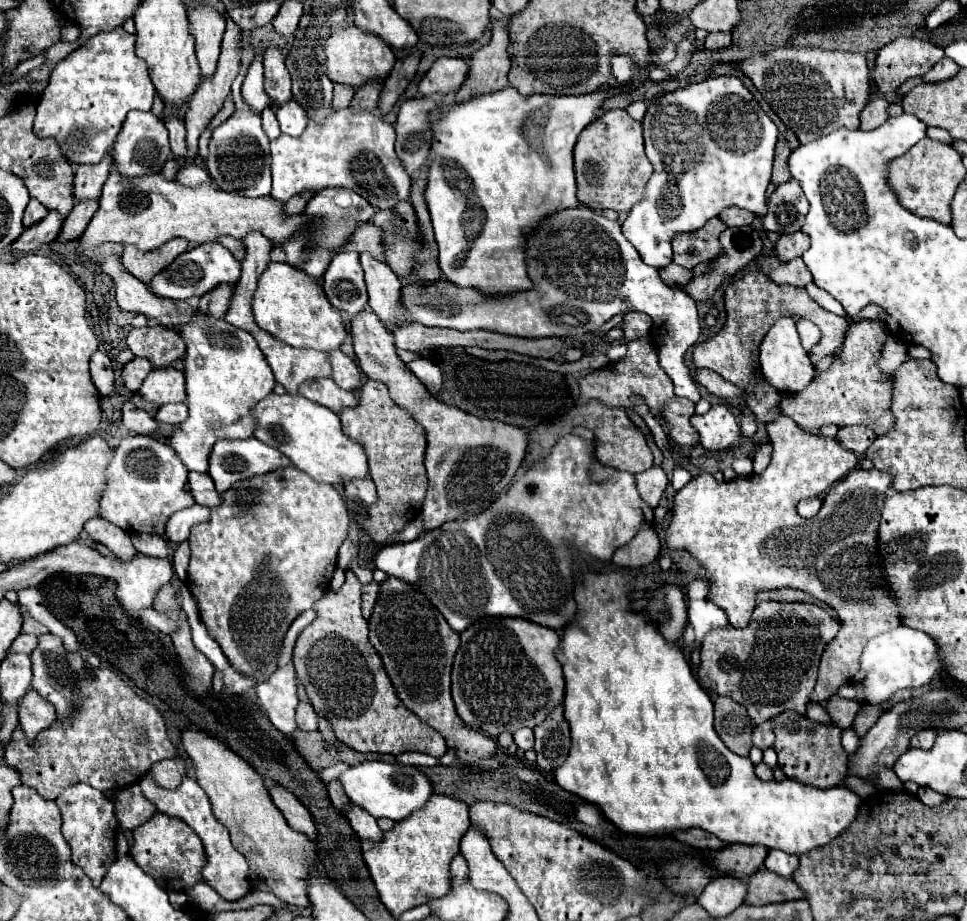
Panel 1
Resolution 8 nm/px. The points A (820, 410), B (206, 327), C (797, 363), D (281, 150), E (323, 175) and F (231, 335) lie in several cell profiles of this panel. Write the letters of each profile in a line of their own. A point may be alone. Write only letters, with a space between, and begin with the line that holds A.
A
B F
C
D E

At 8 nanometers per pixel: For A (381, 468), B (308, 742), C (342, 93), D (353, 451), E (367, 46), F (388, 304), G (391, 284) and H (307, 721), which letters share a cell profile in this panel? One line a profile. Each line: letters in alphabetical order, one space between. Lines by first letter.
A
B
C
D
E
F G
H

